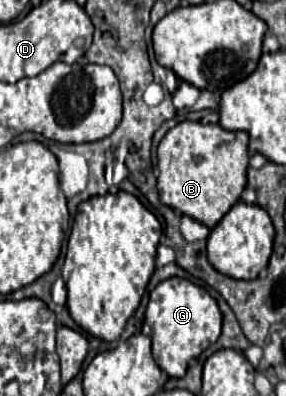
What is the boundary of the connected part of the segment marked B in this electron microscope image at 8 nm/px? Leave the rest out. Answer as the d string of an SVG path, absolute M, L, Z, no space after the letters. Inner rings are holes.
M181 121L179 125L175 125L171 131L167 131L157 149L157 167L159 167L157 189L161 201L171 209L189 215L207 225L209 229L213 229L221 221L221 217L239 201L241 191L245 189L249 167L247 143L249 135L245 131L227 131L219 123L203 125L199 121Z

